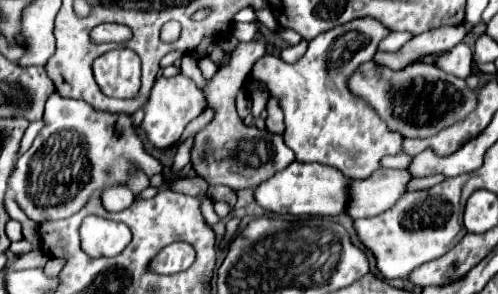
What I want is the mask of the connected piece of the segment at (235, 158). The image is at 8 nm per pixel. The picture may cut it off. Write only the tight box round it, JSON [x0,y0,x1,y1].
[180,40,294,190]

